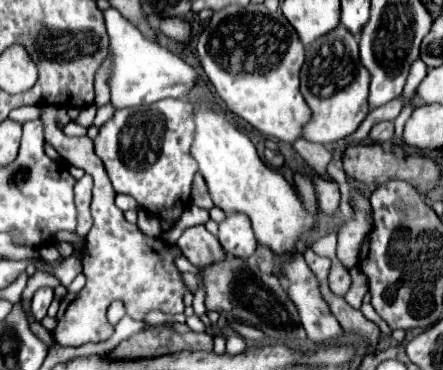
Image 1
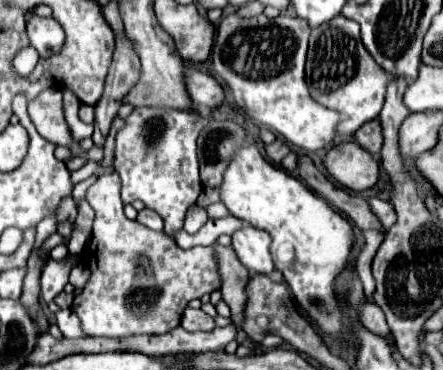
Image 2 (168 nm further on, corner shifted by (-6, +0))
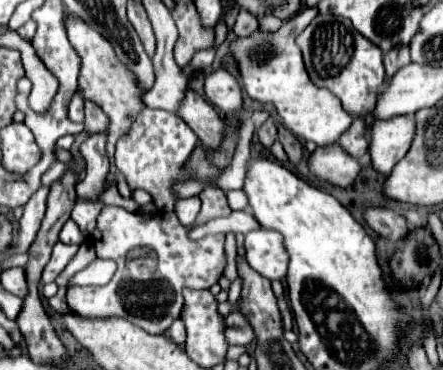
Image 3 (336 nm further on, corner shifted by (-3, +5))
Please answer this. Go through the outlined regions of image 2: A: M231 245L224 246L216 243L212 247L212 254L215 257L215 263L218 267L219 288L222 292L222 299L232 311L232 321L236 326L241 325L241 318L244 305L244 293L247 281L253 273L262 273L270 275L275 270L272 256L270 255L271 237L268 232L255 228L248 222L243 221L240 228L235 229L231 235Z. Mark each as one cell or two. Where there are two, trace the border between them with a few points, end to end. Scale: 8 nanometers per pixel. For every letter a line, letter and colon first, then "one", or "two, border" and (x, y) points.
A: two, border (231, 245), (230, 247), (239, 262), (251, 274)

